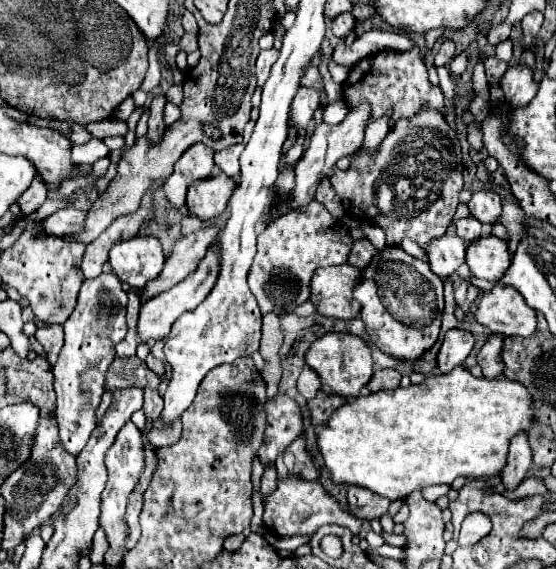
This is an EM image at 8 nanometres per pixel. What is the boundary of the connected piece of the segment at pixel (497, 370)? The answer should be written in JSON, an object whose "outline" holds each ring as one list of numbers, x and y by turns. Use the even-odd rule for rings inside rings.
{"outline":[[489,335,489,339,485,341,485,345,481,347,481,351,477,355,477,361,487,379,495,379,495,377,503,375,503,371,505,371,505,365,501,359,501,349,503,349,503,335]]}

